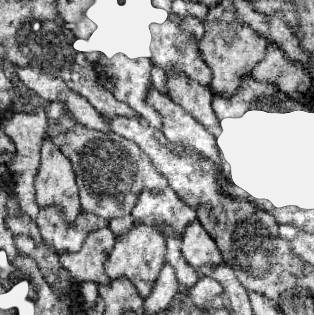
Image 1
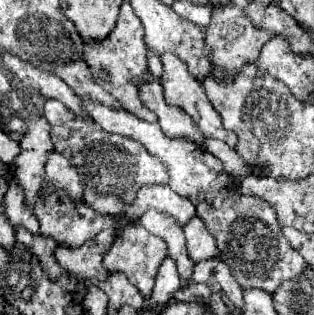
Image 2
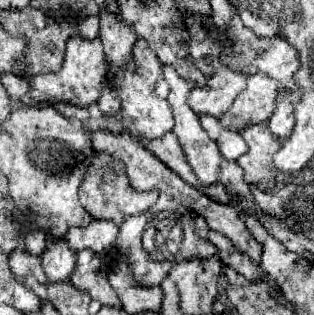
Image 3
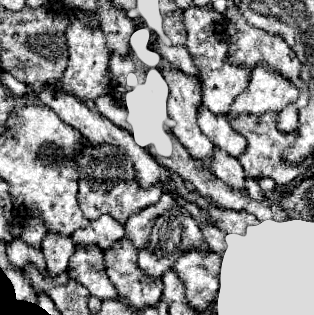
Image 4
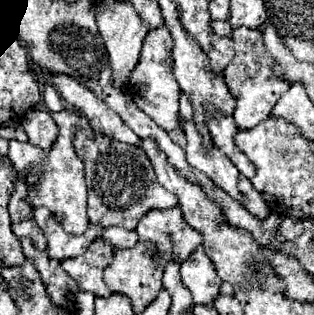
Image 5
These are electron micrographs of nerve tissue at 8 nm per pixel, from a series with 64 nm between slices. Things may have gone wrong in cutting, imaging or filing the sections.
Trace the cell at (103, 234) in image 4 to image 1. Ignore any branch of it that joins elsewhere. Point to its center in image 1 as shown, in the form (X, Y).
(120, 226)

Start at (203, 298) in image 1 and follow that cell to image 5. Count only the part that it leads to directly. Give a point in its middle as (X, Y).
(205, 313)

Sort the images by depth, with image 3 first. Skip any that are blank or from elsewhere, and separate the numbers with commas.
3, 4, 5, 1, 2

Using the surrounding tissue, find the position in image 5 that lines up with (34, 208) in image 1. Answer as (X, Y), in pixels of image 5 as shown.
(43, 206)

